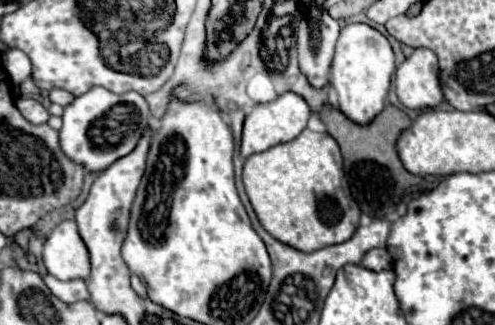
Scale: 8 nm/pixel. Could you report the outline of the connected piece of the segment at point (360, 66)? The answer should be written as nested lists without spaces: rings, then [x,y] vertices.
[[[352,21],[340,31],[330,73],[330,83],[338,93],[340,111],[354,123],[368,123],[368,119],[374,119],[384,109],[390,77],[394,73],[394,51],[380,31],[366,23]]]

